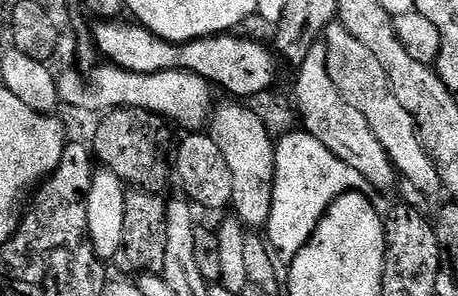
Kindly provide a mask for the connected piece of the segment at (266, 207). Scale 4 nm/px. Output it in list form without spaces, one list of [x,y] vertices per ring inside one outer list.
[[[243,103],[231,104],[235,105],[225,105],[218,112],[217,110],[214,112],[213,136],[219,142],[221,151],[225,155],[225,161],[229,163],[229,171],[233,175],[231,205],[234,214],[244,226],[259,231],[266,226],[273,207],[276,142],[273,140],[273,134],[258,117],[254,108],[246,109],[243,106],[246,104]]]

